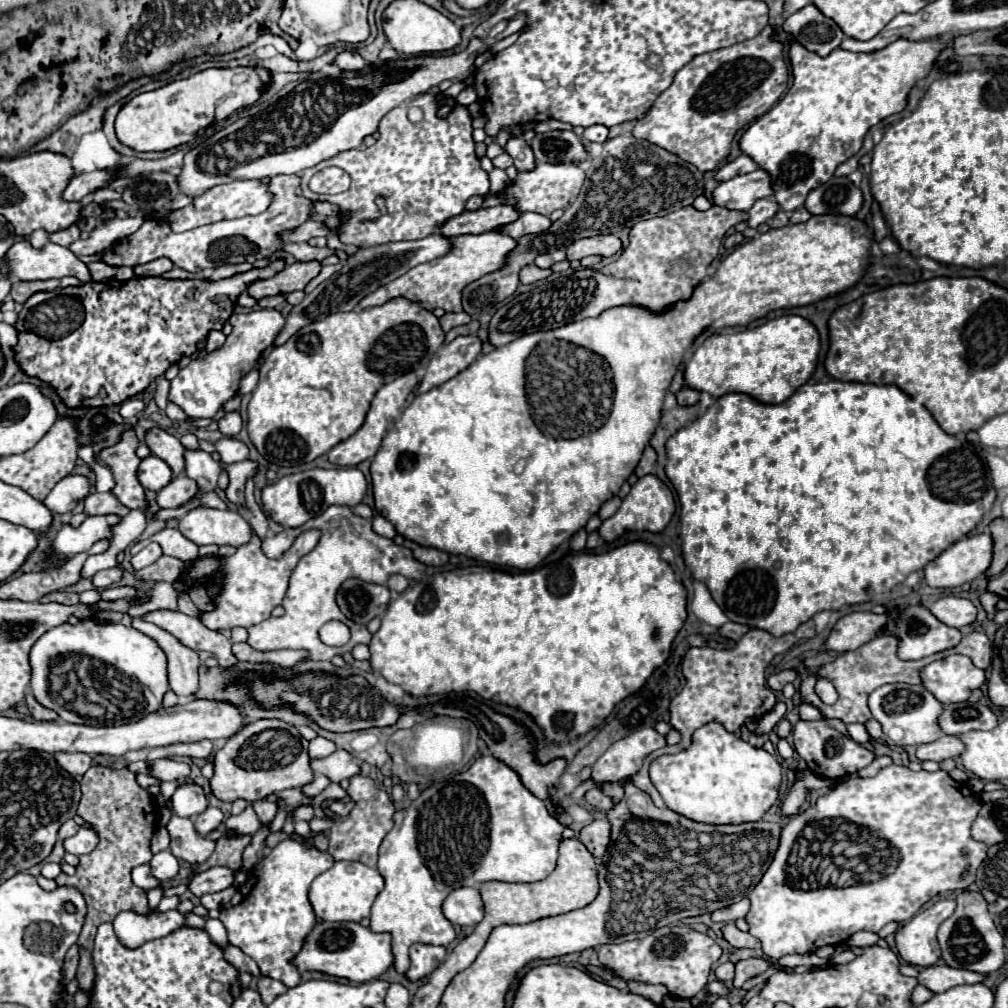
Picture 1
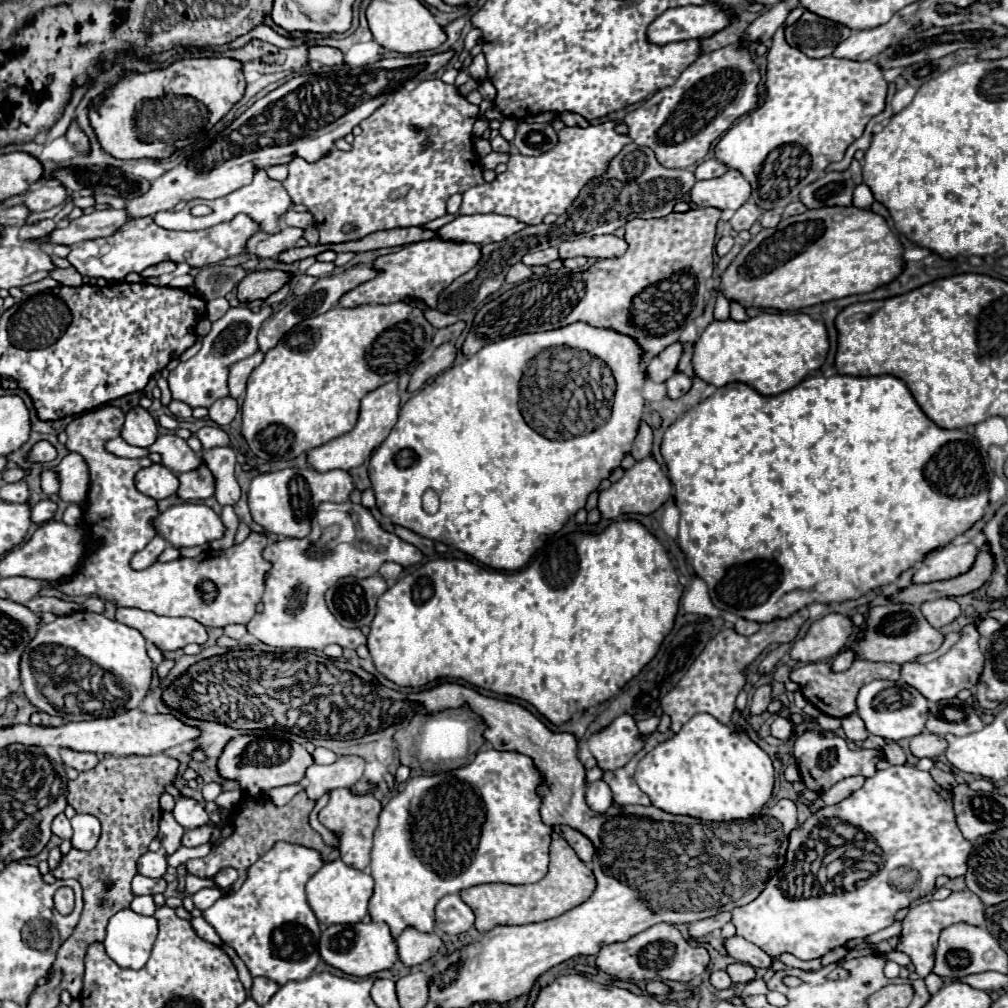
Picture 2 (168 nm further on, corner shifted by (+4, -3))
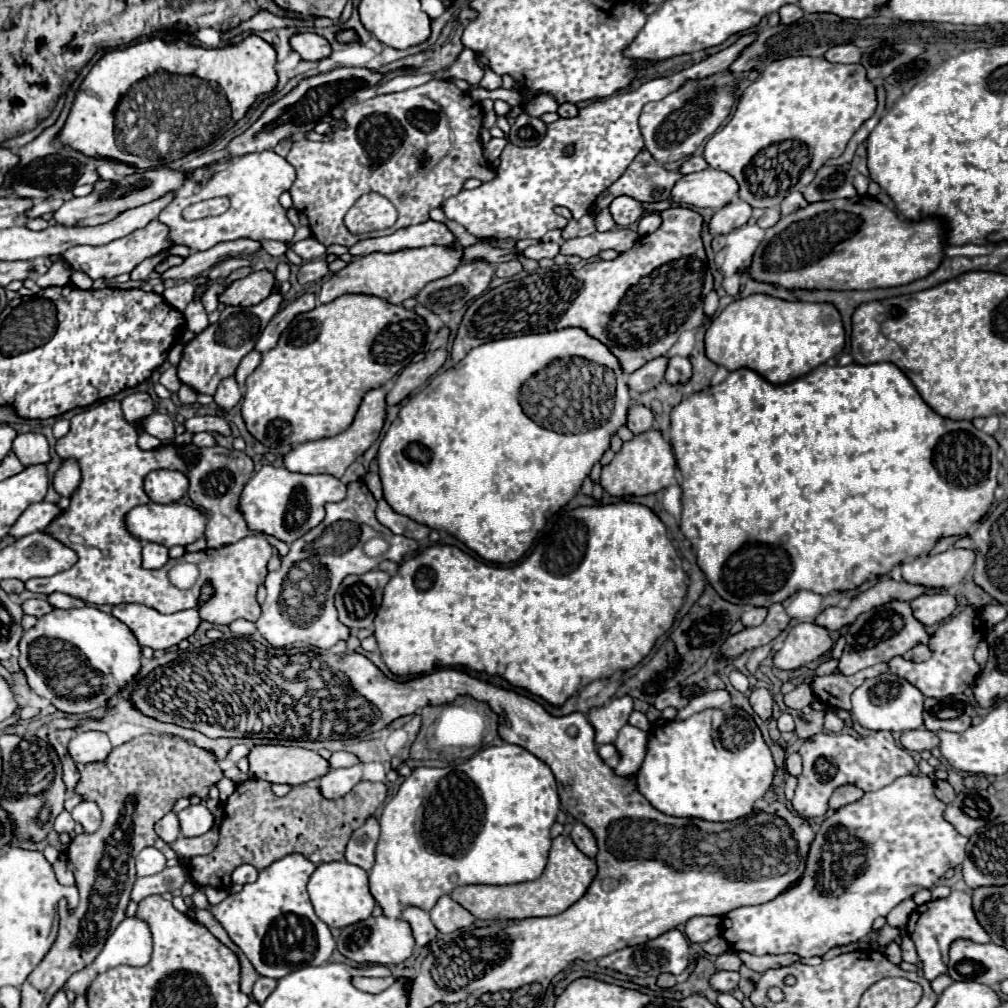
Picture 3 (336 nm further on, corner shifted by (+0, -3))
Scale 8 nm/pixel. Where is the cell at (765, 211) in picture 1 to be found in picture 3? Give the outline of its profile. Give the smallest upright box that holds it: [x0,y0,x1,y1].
[709,199,751,235]

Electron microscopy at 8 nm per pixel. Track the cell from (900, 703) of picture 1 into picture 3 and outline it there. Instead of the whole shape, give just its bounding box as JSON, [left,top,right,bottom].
[853,673,923,731]

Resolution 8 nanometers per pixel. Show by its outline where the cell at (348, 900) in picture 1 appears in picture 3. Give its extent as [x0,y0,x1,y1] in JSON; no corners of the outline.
[307,861,375,929]

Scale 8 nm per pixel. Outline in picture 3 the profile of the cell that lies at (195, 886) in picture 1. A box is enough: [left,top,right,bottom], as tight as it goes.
[231,865,257,885]

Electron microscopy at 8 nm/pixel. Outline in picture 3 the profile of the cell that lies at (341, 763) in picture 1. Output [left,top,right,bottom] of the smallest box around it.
[317,763,363,799]

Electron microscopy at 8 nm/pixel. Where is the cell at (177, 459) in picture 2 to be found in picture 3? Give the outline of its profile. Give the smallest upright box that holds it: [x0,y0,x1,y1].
[141,413,175,445]

